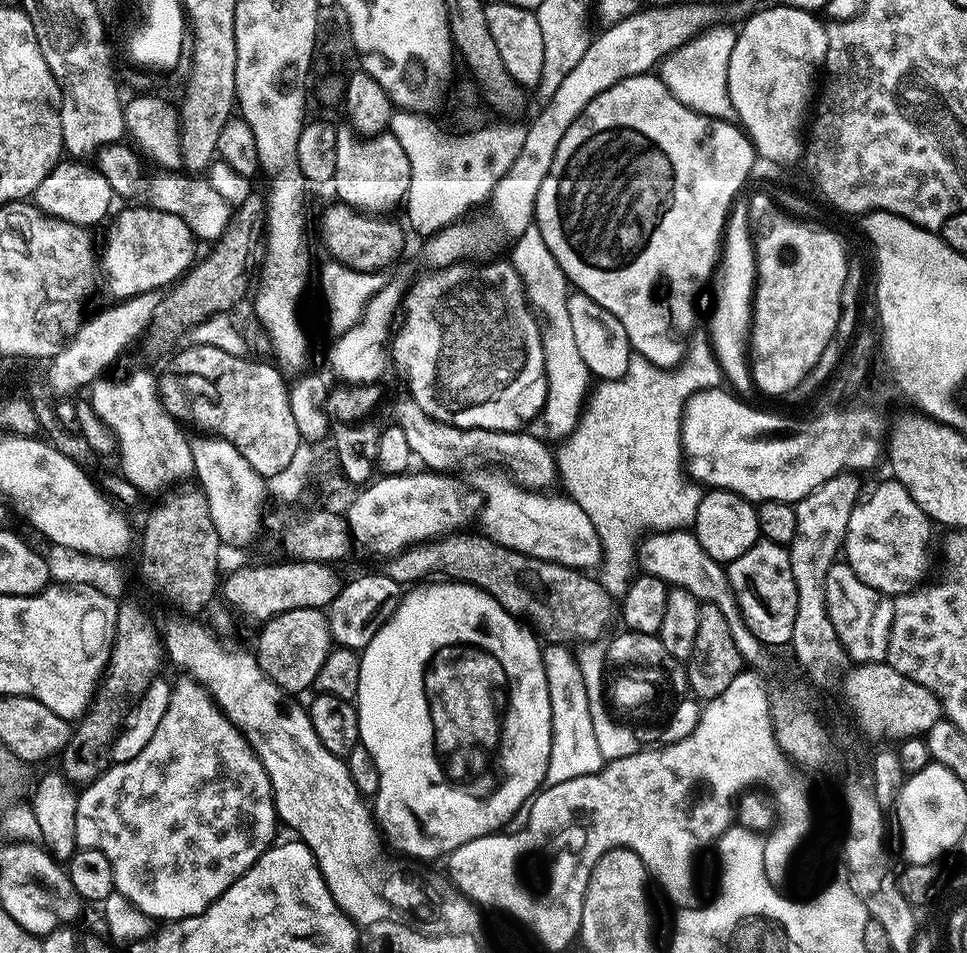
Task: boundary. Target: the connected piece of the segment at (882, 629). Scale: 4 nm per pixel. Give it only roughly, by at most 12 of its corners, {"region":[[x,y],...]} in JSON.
{"region":[[846,562],[824,582],[847,659],[888,655],[892,609]]}

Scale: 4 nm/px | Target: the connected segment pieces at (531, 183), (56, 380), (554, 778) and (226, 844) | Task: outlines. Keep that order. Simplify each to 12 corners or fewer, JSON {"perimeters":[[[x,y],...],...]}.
{"perimeters":[[[700,4],[609,23],[527,125],[490,214],[427,237],[435,270],[533,225],[558,142],[599,92],[651,73],[713,20]],[[156,292],[84,323],[47,363],[61,400],[91,387],[147,331]],[[542,648],[552,711],[545,785],[606,763],[576,652]],[[195,679],[76,798],[156,922],[277,839],[272,783]]]}

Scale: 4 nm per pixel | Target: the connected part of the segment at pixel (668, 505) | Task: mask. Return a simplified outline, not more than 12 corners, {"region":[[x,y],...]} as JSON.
{"region":[[633,355],[554,452],[614,600],[643,538],[691,529],[685,401],[711,363]]}

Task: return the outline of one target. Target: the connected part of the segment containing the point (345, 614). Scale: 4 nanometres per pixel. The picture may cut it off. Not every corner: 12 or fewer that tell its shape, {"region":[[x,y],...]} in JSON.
{"region":[[383,571],[344,582],[326,607],[333,645],[362,650],[402,585]]}

